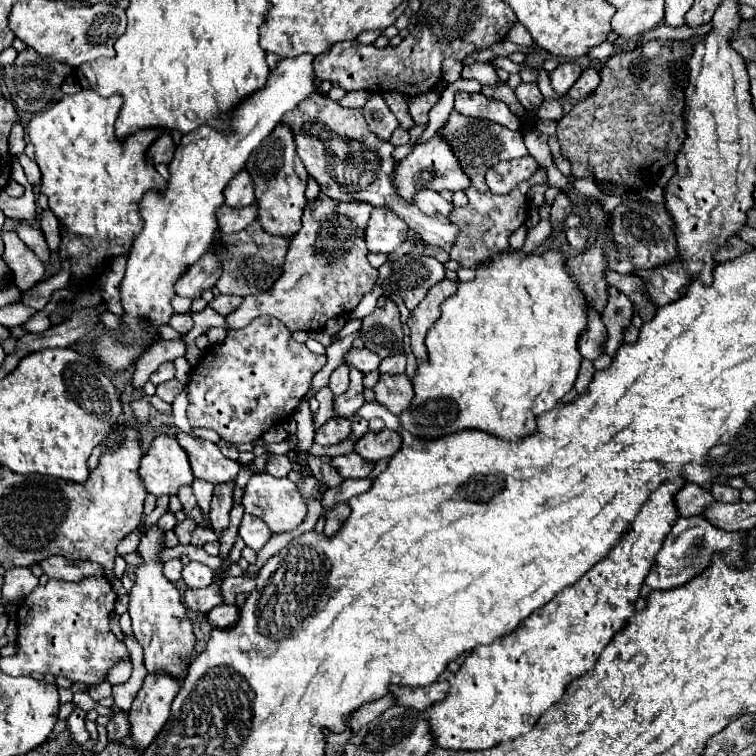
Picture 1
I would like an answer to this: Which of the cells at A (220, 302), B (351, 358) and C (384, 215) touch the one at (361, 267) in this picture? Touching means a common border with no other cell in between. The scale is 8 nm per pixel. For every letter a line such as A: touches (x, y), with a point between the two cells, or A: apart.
A: touches (236, 309)
B: apart
C: touches (364, 230)

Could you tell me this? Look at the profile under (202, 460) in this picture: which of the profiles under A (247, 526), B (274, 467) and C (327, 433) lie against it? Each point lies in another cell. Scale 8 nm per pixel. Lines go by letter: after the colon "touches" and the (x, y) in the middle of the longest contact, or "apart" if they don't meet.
A: apart
B: apart
C: apart

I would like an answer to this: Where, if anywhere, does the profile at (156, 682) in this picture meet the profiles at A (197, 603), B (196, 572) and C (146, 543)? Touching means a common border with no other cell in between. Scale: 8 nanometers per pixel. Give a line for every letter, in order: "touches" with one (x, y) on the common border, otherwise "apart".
A: apart
B: apart
C: touches (167, 675)

